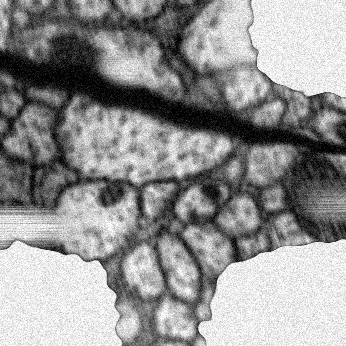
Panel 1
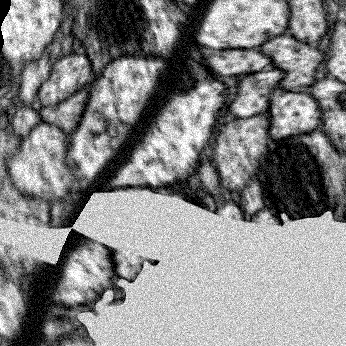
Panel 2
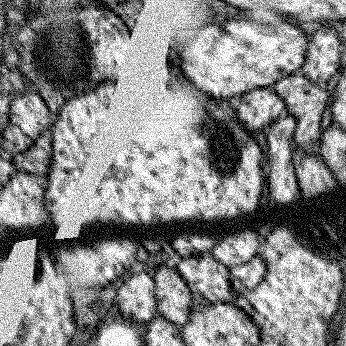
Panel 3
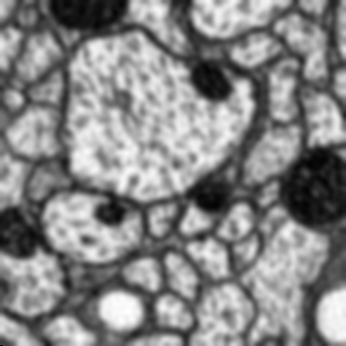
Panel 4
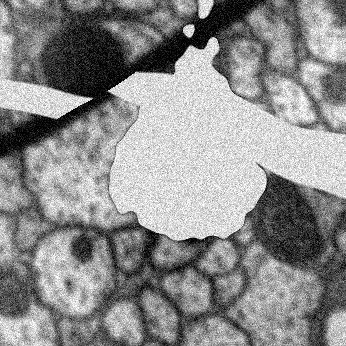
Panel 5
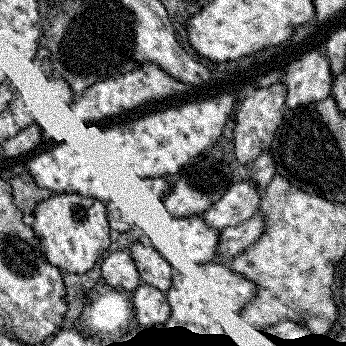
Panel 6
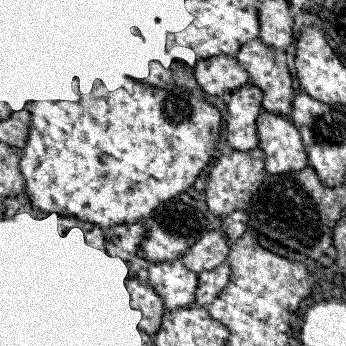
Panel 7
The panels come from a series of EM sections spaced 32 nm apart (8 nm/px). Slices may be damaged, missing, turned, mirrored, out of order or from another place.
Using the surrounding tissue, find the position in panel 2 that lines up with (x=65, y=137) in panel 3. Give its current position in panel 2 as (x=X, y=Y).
(x=101, y=98)

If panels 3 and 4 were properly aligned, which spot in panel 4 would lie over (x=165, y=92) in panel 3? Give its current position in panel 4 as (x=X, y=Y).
(x=161, y=23)

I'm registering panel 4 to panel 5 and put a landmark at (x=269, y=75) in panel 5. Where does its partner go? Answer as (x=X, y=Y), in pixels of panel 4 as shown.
(x=304, y=92)

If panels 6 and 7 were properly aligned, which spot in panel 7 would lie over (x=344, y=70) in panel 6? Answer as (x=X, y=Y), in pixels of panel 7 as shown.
(x=316, y=140)

